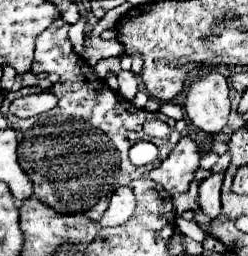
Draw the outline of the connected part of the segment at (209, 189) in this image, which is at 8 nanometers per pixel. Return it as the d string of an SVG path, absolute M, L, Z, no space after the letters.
M210 174L200 184L198 204L200 204L202 212L212 220L220 214L220 186L222 186L222 174Z

